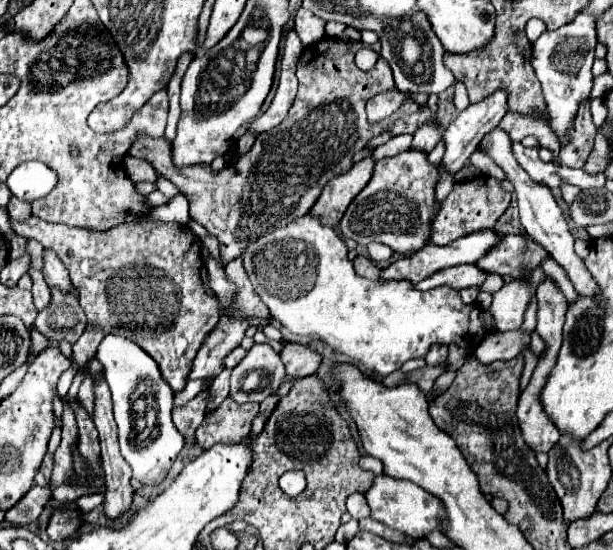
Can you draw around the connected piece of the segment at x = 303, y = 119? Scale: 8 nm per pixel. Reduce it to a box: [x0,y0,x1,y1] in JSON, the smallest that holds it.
[130,36,394,262]

